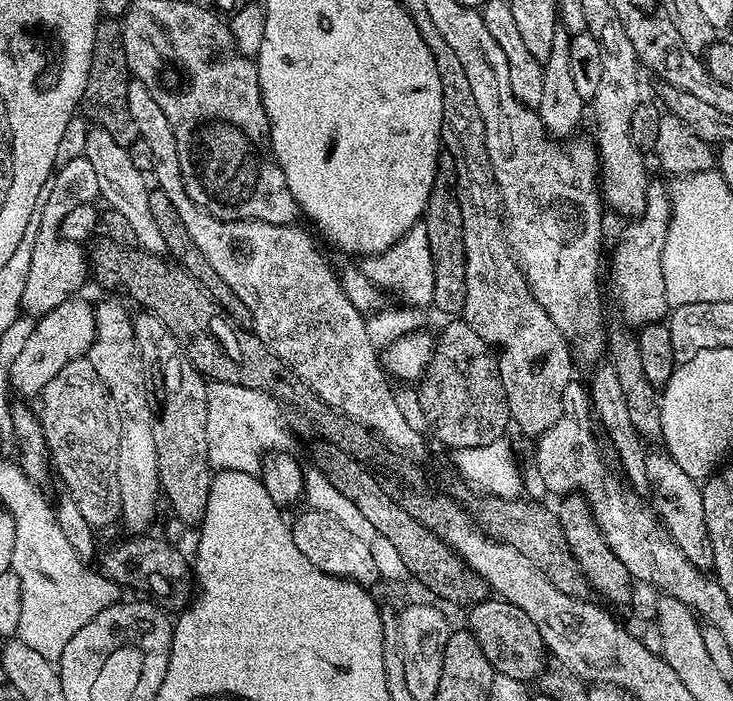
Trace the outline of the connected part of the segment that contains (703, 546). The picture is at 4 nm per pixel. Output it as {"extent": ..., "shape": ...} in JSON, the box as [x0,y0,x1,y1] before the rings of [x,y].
{"extent":[646,451,714,570],"shape":[[[649,451],[646,456],[646,478],[650,482],[650,504],[659,523],[668,531],[673,542],[686,554],[695,568],[708,570],[714,562],[714,550],[710,546],[710,534],[706,530],[706,509],[702,507],[703,487],[667,451]]]}

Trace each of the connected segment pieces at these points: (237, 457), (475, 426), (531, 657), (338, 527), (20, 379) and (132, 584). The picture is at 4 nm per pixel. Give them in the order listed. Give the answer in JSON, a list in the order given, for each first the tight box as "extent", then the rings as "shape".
[{"extent":[206,387,292,472],"shape":[[[215,387],[212,390],[211,409],[206,414],[206,434],[208,435],[208,457],[213,469],[221,472],[261,471],[266,460],[264,448],[280,450],[292,440],[284,429],[284,416],[266,396],[245,392],[244,389]]]},{"extent":[418,318,511,451],"shape":[[[460,318],[447,321],[421,377],[418,404],[433,436],[451,451],[486,446],[501,439],[511,425],[497,353]]]},{"extent":[467,598,546,682],"shape":[[[487,598],[471,605],[467,611],[467,631],[472,633],[478,646],[482,646],[482,654],[486,654],[493,673],[532,682],[545,671],[546,649],[542,642],[542,634],[538,634],[538,626],[534,626],[534,622],[530,622],[529,616],[518,610],[518,606],[514,606],[508,600]]]},{"extent":[290,510,380,586],"shape":[[[304,510],[296,521],[291,521],[290,527],[298,550],[302,550],[302,554],[306,554],[306,558],[310,558],[310,562],[314,562],[318,570],[365,586],[372,586],[372,583],[380,580],[371,543],[350,534],[350,530],[346,530],[346,526],[338,522],[338,518],[330,518],[330,514],[315,510]]]},{"extent":[8,298,96,397],"shape":[[[81,298],[67,300],[46,315],[39,317],[28,337],[20,344],[12,365],[8,368],[8,380],[16,392],[24,396],[39,397],[46,382],[70,362],[87,357],[90,346],[96,337],[96,316],[93,305]]]},{"extent":[98,534,194,610],"shape":[[[140,534],[135,538],[128,538],[132,540],[124,540],[121,544],[116,544],[113,548],[108,548],[99,553],[98,564],[99,571],[104,573],[105,581],[111,582],[113,580],[116,584],[125,584],[128,588],[133,588],[133,593],[143,594],[145,597],[151,598],[156,602],[165,602],[169,600],[170,603],[176,607],[176,610],[183,610],[188,607],[194,595],[194,568],[182,553],[176,549],[175,543],[169,542],[167,539],[152,536],[153,534]]]}]

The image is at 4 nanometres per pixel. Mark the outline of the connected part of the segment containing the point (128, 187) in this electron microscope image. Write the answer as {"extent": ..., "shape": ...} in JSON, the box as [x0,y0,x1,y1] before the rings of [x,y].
{"extent":[85,127,167,255],"shape":[[[93,127],[89,129],[85,144],[85,156],[97,175],[99,197],[104,204],[118,214],[129,219],[130,226],[134,229],[137,247],[146,252],[156,255],[163,255],[167,248],[165,238],[158,230],[158,224],[153,220],[153,214],[150,212],[149,194],[151,187],[146,182],[146,174],[135,169],[134,162],[130,159],[127,147],[122,146],[110,137],[108,132],[103,129]]]}

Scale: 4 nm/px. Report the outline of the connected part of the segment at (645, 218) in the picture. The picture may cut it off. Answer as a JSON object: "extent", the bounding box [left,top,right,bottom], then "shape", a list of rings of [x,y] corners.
{"extent":[612,183,672,326],"shape":[[[649,183],[646,206],[639,216],[629,219],[612,248],[612,292],[620,307],[623,323],[629,326],[659,324],[669,315],[664,273],[666,230],[672,217],[672,198],[667,183]]]}

